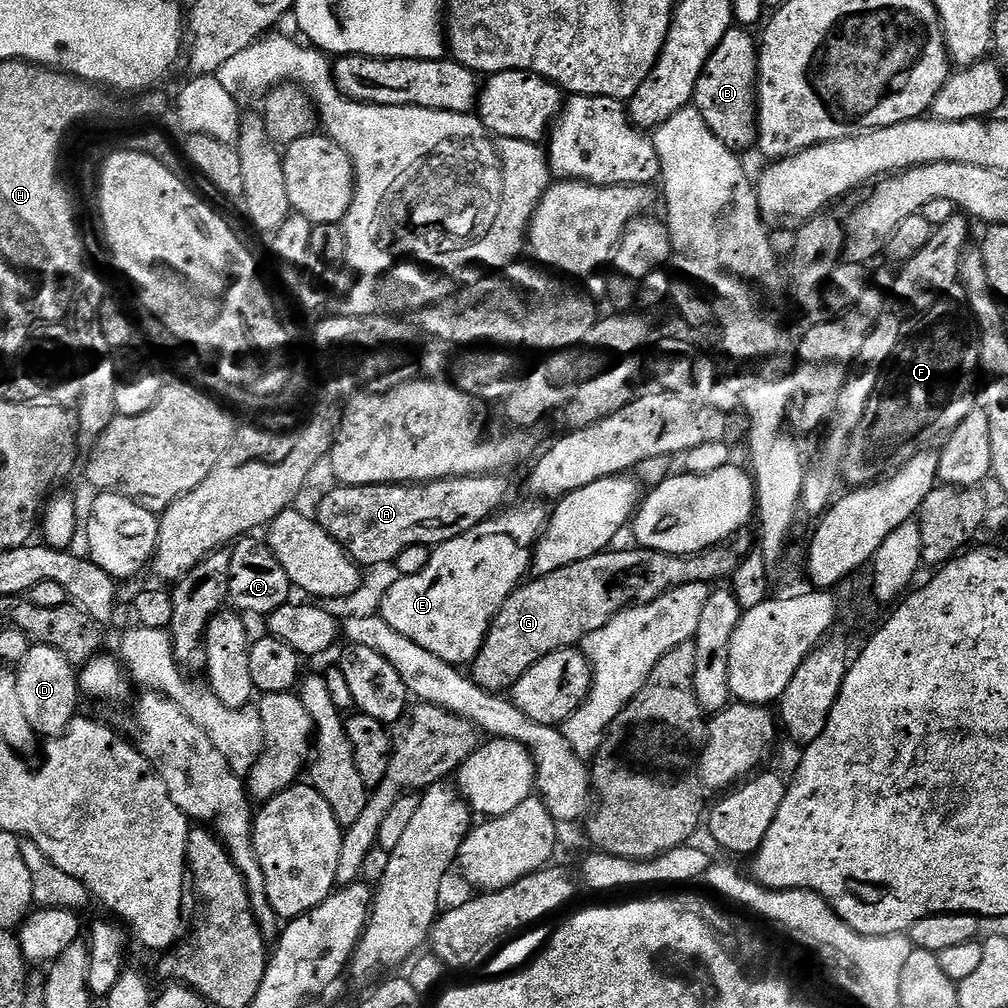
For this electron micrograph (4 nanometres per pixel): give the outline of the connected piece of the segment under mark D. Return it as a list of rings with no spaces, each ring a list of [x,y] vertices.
[[[32,644],[18,665],[16,677],[26,719],[36,728],[37,737],[55,738],[61,735],[72,717],[77,715],[76,703],[82,700],[77,669],[72,667],[72,663],[58,649]]]

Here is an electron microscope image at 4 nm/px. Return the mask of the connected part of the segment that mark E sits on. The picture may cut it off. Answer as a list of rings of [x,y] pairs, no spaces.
[[[516,508],[513,512],[501,511],[491,520],[484,520],[474,530],[466,530],[450,542],[437,544],[431,549],[432,557],[421,573],[413,576],[400,576],[384,592],[380,600],[378,614],[398,634],[406,634],[410,642],[418,642],[422,650],[442,658],[442,662],[455,666],[468,666],[476,655],[484,649],[484,640],[492,628],[492,619],[502,610],[504,603],[525,583],[532,568],[534,549],[540,542],[550,519],[549,509]]]

